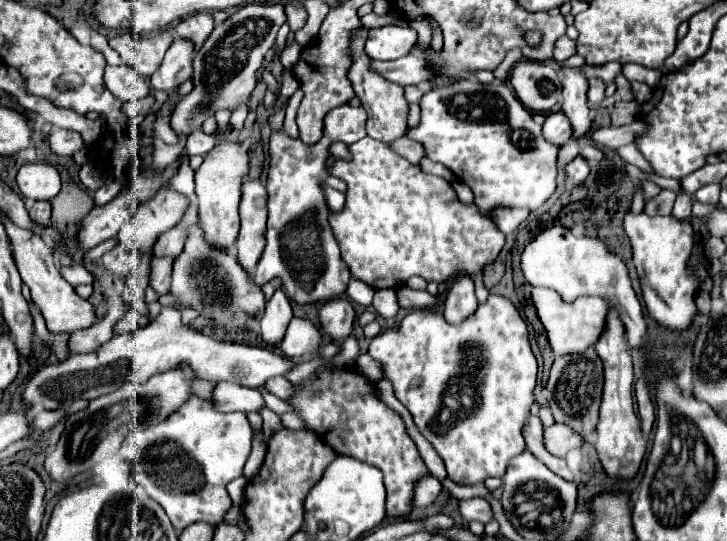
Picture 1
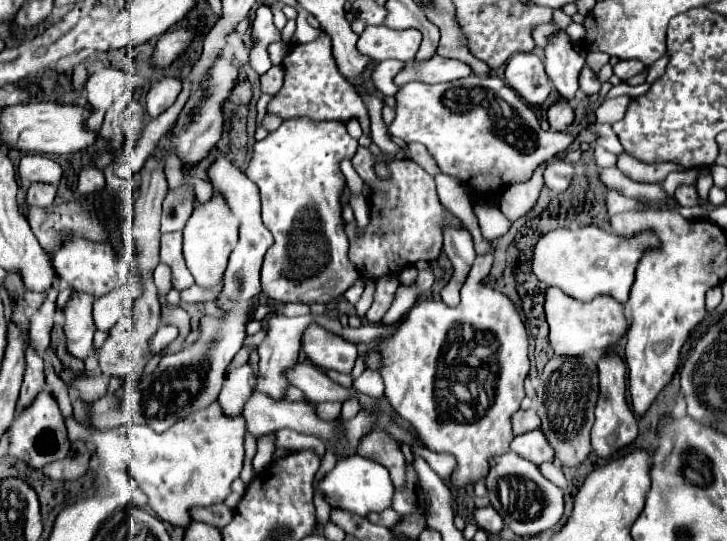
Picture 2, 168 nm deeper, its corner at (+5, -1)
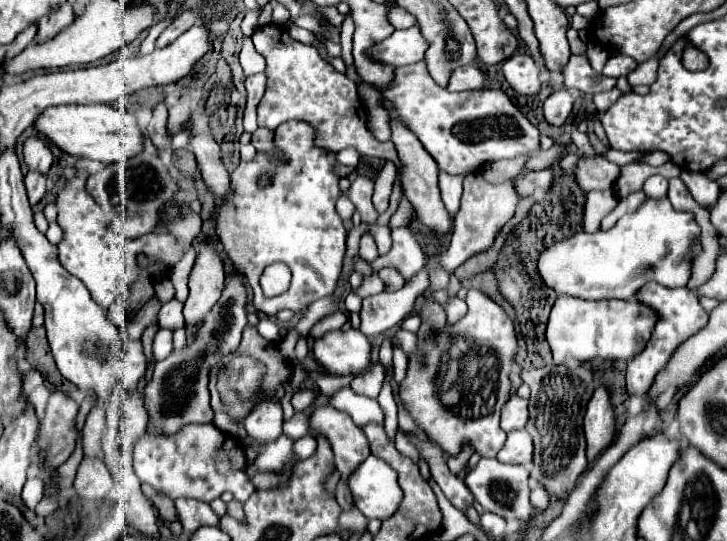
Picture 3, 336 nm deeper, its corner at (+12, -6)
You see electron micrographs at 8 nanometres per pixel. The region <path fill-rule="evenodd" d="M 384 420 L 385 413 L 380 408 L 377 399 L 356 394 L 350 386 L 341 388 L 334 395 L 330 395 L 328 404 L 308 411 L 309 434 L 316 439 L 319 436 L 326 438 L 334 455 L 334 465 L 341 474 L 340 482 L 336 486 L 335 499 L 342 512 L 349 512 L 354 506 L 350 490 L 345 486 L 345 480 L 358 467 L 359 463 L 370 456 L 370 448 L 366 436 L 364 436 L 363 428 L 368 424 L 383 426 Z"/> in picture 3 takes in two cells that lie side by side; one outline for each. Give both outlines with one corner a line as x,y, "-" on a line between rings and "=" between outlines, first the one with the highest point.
350,386
336,391
328,397
328,404
340,412
346,412
354,424
364,428
368,424
383,426
385,413
377,399
356,394
=
330,404
321,405
308,411
307,425
309,425
309,434
312,437
323,436
328,441
334,455
334,465
341,474
340,482
336,486
335,499
339,503
342,512
349,512
353,509
353,499
351,499
350,490
345,486
345,480
352,474
352,471
362,463
364,459
370,456
370,448
363,428
358,427
346,412
340,412
334,409

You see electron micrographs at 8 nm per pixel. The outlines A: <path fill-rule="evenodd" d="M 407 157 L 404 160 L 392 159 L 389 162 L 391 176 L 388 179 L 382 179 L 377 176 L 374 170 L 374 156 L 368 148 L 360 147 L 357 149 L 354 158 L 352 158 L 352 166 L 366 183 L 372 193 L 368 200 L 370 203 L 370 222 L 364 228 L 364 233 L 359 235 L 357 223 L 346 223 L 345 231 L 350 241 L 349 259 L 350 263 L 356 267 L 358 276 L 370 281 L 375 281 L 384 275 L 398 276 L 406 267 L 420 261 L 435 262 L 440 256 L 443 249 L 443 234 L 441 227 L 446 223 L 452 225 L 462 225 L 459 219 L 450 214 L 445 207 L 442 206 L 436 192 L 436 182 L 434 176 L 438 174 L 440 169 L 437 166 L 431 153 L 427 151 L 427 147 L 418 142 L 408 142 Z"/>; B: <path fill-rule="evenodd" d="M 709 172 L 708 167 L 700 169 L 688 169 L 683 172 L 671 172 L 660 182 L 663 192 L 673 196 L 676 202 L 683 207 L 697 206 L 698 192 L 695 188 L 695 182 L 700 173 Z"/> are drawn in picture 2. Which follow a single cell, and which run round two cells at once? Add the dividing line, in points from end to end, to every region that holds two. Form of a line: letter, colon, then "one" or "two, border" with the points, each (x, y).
A: two, border (407, 157), (418, 163), (433, 176)
B: two, border (693, 185), (689, 182), (682, 183), (673, 192), (674, 196)

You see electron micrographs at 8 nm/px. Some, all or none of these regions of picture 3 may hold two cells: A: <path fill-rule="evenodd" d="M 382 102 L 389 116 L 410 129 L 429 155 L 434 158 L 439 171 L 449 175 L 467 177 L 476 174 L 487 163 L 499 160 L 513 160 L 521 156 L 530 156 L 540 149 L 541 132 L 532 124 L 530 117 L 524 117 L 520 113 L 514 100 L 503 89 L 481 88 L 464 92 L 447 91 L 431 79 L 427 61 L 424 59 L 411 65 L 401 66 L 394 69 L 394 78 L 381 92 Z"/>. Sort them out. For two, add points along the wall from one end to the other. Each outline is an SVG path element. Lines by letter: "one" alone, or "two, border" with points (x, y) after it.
A: one

